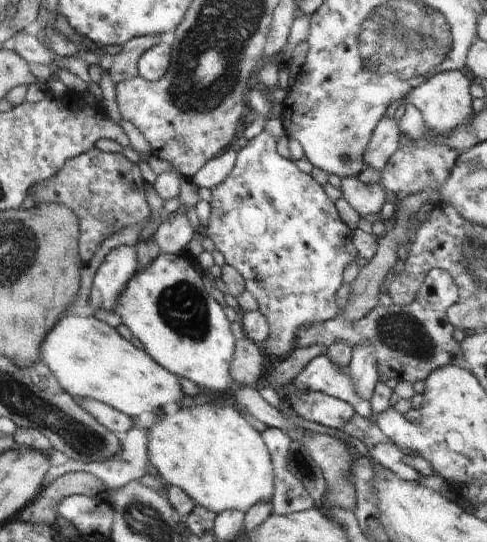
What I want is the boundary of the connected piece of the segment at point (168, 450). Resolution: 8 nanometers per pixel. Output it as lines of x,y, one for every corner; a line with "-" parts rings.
217,403
215,407
207,404
199,406
193,405
189,408
181,407
177,413
173,413
171,415
160,413
155,417
155,423
148,428
148,434
149,443
147,443
147,451
150,464
155,467
155,471
157,471
167,484
179,487
179,490
182,490
188,497
193,499
196,506
200,506
211,511
215,516
223,514
225,511
237,511
246,514
247,511
250,511
258,504
272,500
275,492
275,477
273,463
269,456
268,448
265,446
260,433
245,421
243,415
238,411
238,407
229,407
229,405

